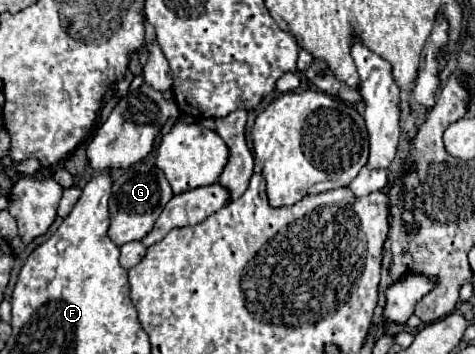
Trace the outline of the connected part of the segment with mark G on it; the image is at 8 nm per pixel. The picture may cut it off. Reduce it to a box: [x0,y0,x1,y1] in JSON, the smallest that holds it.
[109,161,173,247]

